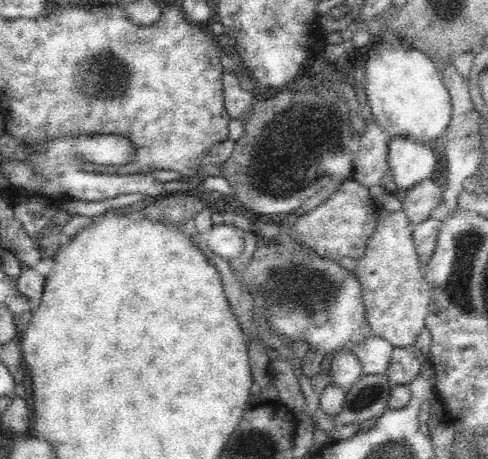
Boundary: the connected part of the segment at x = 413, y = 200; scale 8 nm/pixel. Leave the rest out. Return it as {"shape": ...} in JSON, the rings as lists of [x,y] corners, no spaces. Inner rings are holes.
{"shape":[[[432,178],[422,180],[422,183],[409,189],[401,203],[403,212],[412,226],[431,218],[432,212],[442,203],[443,189],[443,182],[438,184]]]}

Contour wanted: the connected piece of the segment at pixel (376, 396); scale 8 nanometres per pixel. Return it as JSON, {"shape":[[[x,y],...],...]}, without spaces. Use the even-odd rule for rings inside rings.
{"shape":[[[385,374],[360,376],[346,391],[342,408],[334,416],[336,426],[378,419],[388,408],[392,387]]]}

